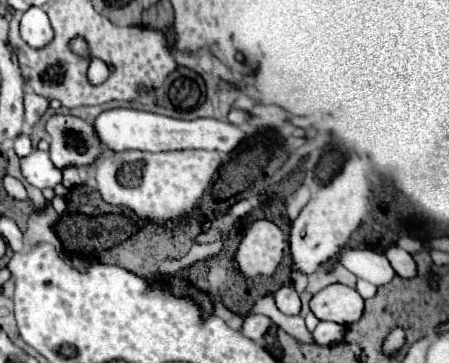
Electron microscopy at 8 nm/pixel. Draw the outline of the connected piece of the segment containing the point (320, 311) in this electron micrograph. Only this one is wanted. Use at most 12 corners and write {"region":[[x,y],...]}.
{"region":[[331,284],[309,306],[319,320],[347,326],[363,316],[365,300]]}

